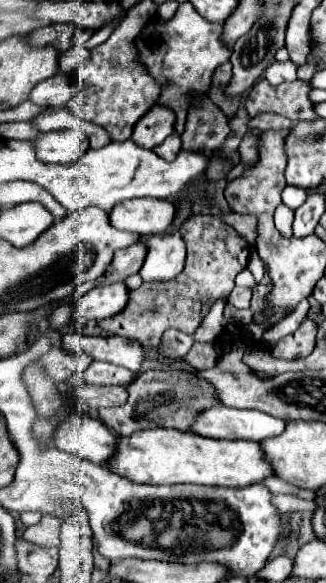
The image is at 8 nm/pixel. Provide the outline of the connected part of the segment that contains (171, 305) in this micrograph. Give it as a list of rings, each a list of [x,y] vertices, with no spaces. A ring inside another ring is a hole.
[[[191,216],[181,226],[181,236],[187,244],[183,272],[167,282],[143,282],[137,290],[131,290],[131,302],[121,314],[99,322],[99,326],[109,334],[137,340],[145,348],[147,360],[159,362],[163,366],[173,366],[179,362],[159,354],[163,332],[177,328],[181,332],[195,334],[211,306],[221,298],[229,298],[231,290],[235,288],[235,276],[241,272],[241,268],[247,268],[249,262],[247,240],[217,216]]]

